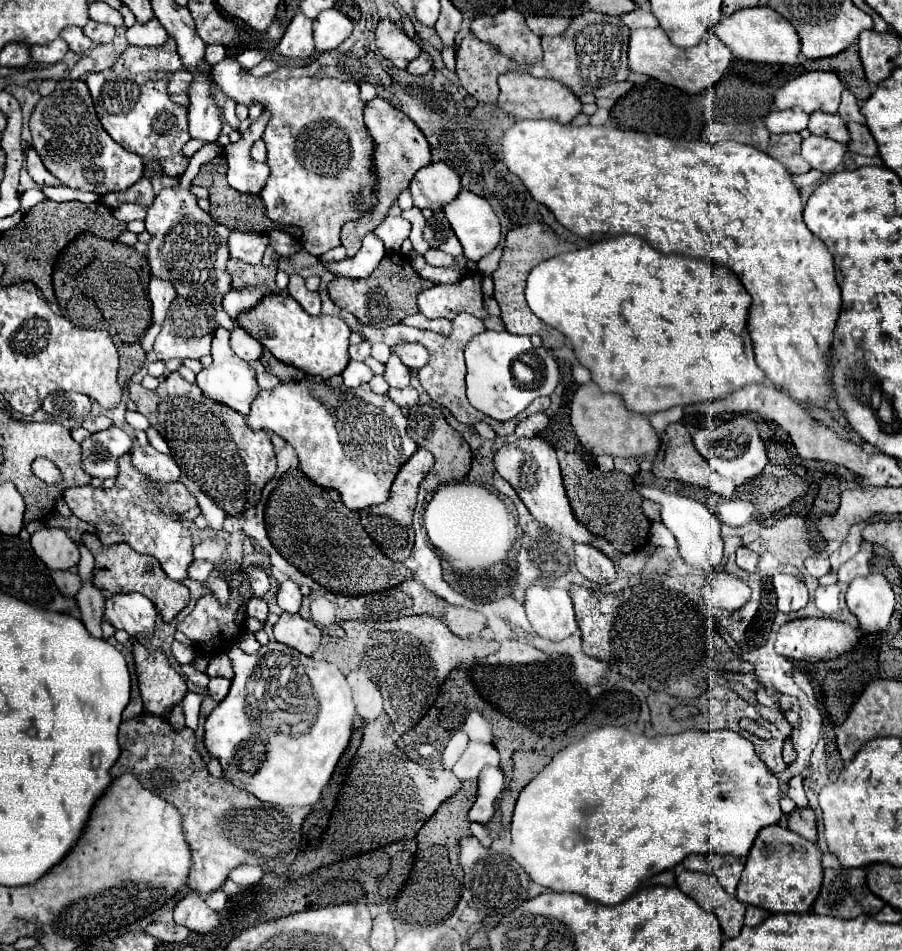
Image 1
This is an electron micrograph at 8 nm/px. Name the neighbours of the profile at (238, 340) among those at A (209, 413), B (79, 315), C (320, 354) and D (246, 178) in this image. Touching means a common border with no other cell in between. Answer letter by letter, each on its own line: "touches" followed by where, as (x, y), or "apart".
A: apart
B: apart
C: touches (250, 334)
D: apart

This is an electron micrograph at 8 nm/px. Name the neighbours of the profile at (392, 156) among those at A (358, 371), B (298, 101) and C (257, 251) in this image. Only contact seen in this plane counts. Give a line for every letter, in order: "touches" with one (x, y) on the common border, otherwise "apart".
A: apart
B: touches (371, 176)
C: apart

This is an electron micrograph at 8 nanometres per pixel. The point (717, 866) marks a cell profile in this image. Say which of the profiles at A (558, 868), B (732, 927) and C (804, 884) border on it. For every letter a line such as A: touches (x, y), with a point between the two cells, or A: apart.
A: touches (714, 853)
B: touches (714, 877)
C: touches (740, 876)

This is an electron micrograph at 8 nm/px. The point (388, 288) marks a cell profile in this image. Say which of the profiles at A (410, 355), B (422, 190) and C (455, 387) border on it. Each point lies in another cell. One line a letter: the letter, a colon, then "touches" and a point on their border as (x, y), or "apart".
A: apart
B: apart
C: touches (380, 326)

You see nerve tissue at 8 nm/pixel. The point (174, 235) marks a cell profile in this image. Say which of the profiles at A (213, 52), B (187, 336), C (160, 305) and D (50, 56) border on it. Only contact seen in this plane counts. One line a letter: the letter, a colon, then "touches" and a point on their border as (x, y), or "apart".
A: apart
B: touches (198, 300)
C: touches (169, 280)
D: apart

